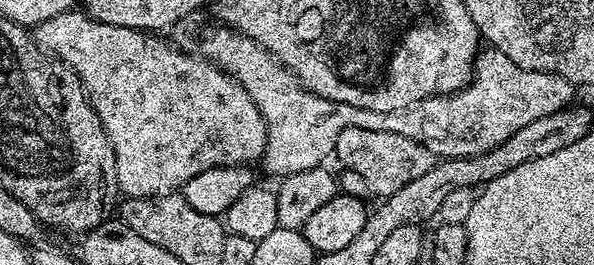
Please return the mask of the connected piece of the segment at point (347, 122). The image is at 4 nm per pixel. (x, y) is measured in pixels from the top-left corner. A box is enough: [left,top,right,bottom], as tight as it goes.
[169,18,576,178]

